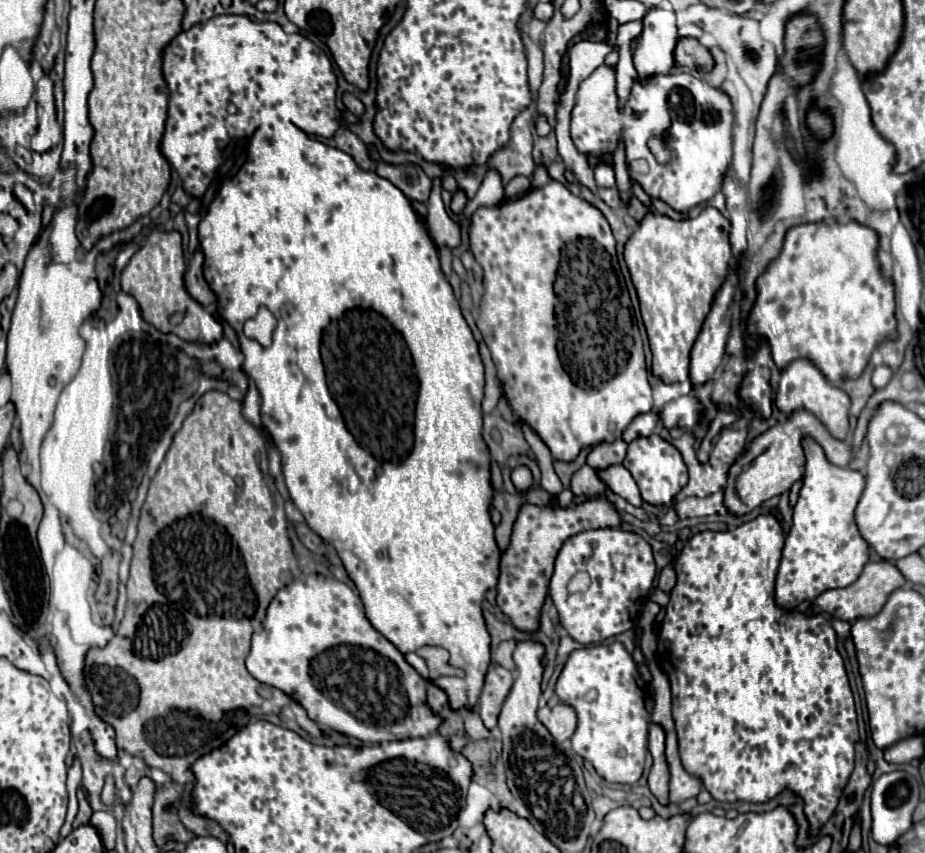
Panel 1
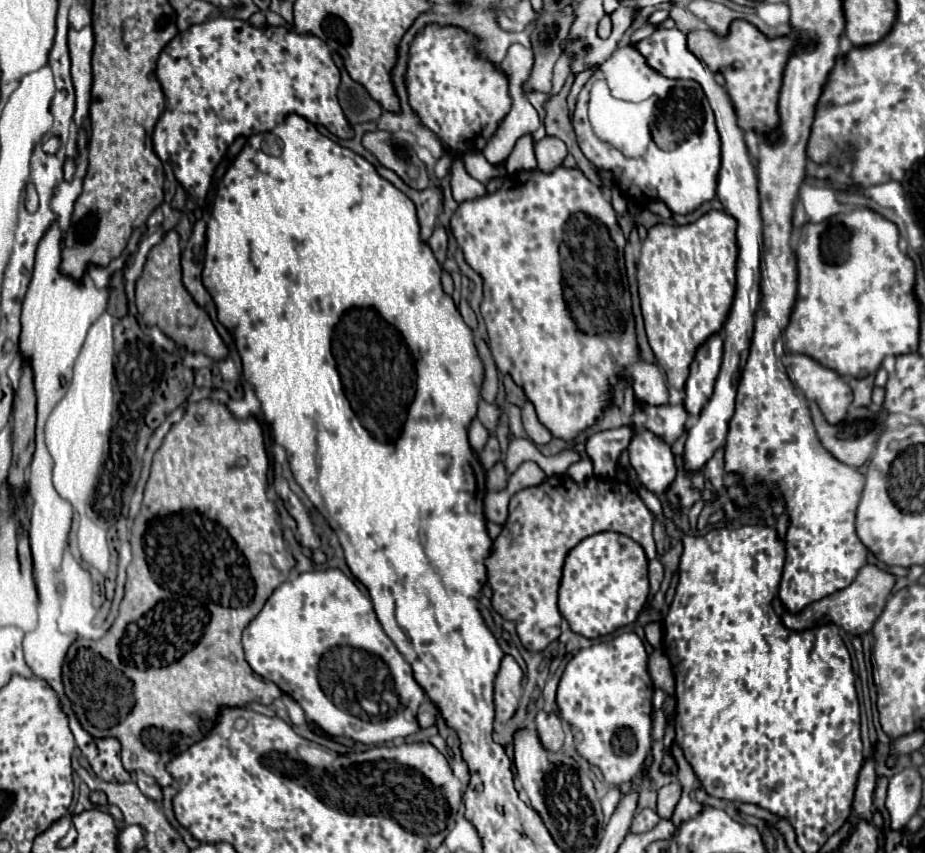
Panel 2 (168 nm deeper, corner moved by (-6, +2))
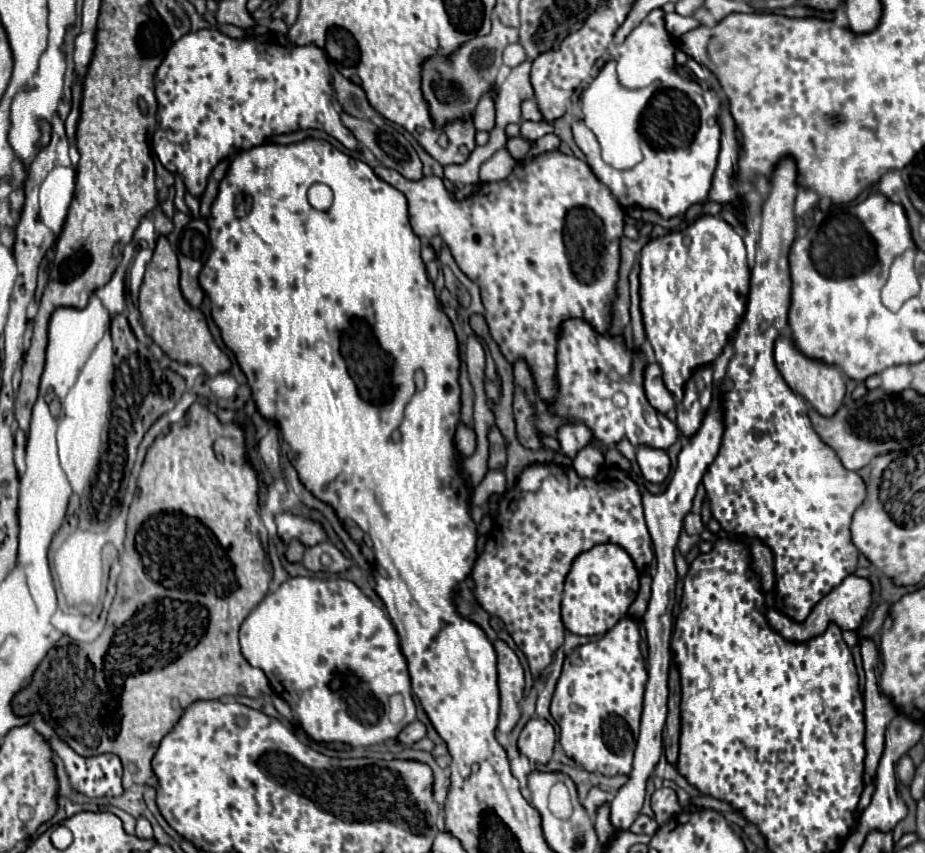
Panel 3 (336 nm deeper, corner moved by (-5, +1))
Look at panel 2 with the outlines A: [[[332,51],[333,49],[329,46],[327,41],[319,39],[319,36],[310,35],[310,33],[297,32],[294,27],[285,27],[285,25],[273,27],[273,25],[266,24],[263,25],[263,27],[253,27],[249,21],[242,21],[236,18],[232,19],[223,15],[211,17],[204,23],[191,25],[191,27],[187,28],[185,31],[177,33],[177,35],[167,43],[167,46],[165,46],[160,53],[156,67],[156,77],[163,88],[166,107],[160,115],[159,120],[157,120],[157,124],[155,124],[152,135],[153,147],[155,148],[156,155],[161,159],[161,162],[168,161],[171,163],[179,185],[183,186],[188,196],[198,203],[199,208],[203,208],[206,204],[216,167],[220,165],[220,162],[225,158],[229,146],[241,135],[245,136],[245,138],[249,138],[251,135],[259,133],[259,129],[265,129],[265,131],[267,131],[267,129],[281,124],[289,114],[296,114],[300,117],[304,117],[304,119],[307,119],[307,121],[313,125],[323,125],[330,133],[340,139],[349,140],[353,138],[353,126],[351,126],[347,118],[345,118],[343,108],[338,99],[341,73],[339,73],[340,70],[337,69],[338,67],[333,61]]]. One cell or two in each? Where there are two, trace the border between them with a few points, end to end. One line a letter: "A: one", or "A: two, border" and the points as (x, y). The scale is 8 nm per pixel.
A: one

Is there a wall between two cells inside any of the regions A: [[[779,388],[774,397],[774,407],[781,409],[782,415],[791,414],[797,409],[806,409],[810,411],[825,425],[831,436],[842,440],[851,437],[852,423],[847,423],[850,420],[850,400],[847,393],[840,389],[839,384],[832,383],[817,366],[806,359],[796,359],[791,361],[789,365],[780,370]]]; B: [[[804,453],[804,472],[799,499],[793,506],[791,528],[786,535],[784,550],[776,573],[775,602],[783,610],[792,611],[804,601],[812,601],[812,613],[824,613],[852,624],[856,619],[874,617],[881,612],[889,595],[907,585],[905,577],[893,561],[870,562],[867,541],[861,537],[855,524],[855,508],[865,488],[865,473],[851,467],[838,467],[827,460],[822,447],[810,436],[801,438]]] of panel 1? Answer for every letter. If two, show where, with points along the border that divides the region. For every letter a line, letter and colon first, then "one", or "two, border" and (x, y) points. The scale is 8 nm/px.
A: one
B: two, border (869, 562), (862, 568), (858, 577), (851, 584), (827, 589), (812, 602)

